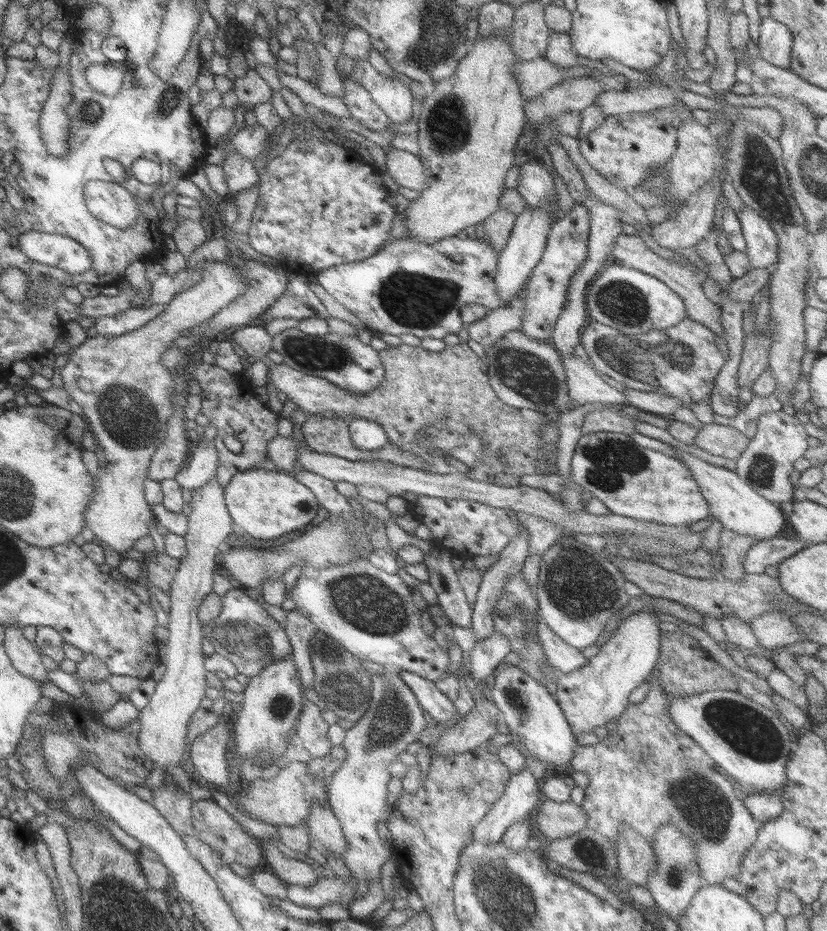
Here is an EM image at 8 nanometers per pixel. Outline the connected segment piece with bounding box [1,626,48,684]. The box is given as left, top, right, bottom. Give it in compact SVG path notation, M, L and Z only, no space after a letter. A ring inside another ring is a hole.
M3 626L4 639L2 647L9 659L9 664L19 673L33 680L45 683L46 671L39 659L39 653L33 649L33 642L21 635L21 629Z

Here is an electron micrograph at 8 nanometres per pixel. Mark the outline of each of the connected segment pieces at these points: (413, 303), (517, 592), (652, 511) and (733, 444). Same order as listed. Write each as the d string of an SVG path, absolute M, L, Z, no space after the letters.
M448 236L442 238L438 242L432 242L431 244L422 244L414 238L399 238L391 243L387 243L381 250L376 251L375 254L364 258L363 260L355 261L353 263L339 264L327 269L323 269L317 273L317 283L333 300L338 302L345 310L350 312L369 332L375 332L378 336L393 335L399 337L401 334L411 334L418 339L433 338L434 340L441 340L447 335L454 335L460 331L463 325L459 320L459 310L461 307L467 304L479 304L488 311L495 310L495 308L505 308L511 306L510 303L503 303L499 297L497 297L497 291L495 291L495 284L493 281L495 274L495 266L498 266L497 252L495 252L488 240L482 238L468 238L459 239L455 236Z
M519 570L513 573L500 588L492 610L492 625L494 632L500 632L507 639L510 651L517 654L517 658L519 658L517 667L529 678L545 687L546 678L540 668L544 664L548 664L548 660L544 657L542 648L535 638L537 611L534 592L528 587L521 570Z
M617 432L581 434L575 443L570 460L570 477L581 490L589 492L593 498L602 502L609 512L633 520L688 527L709 515L706 500L701 496L698 484L692 479L691 473L683 463L659 451L639 447L627 435Z
M715 423L703 425L692 440L697 448L729 460L735 460L748 442L749 438L737 430Z

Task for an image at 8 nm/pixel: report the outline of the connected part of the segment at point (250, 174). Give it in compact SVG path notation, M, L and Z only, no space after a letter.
M232 151L230 153L221 163L221 168L224 174L227 196L233 197L238 192L257 184L259 177L255 173L252 161Z

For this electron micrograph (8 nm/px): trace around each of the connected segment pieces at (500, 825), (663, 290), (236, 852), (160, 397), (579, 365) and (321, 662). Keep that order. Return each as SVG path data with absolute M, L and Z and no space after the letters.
M527 766L509 775L503 795L473 828L470 841L495 844L501 841L509 825L527 819L541 801L539 783Z
M618 263L605 268L589 284L586 308L591 321L613 328L623 336L642 335L651 329L665 330L686 318L682 299L663 282Z
M211 799L205 802L203 800L192 802L190 808L190 820L193 831L197 833L199 841L211 848L219 857L219 860L226 865L235 863L248 868L258 866L262 860L262 850L259 843L250 834L246 833L223 808L219 807Z
M207 260L199 282L175 295L165 306L165 310L153 320L121 336L107 339L95 335L93 338L86 338L78 346L71 348L69 360L60 369L62 388L81 408L82 420L87 424L88 431L93 434L96 446L103 452L105 460L103 468L99 468L83 513L84 526L91 530L99 543L107 544L107 547L118 552L122 559L123 554L120 552L133 548L135 540L148 534L149 522L155 522L150 504L147 504L143 496L144 480L147 479L146 472L151 455L163 442L167 420L171 416L170 396L174 381L172 371L161 365L161 356L170 343L181 342L179 334L183 330L199 326L216 313L227 309L230 303L245 291L245 285L247 282L241 276L239 265Z
M577 356L561 359L569 398L569 409L577 409L583 405L624 403L621 392L604 383L591 364L582 361Z
M319 630L308 640L308 655L312 664L313 680L310 688L319 697L319 704L327 712L333 712L337 718L351 723L359 720L368 707L371 673L363 668L360 660L343 648L337 649L322 637Z

